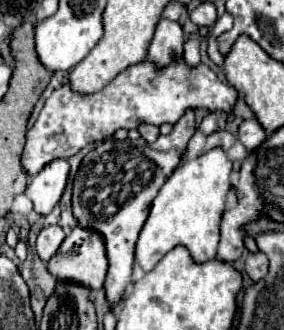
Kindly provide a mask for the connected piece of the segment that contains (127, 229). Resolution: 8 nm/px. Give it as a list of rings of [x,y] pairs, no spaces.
[[[188,109],[180,121],[174,125],[172,133],[162,135],[162,149],[154,149],[143,138],[137,140],[137,146],[130,149],[130,159],[124,163],[124,171],[116,173],[110,185],[102,185],[92,191],[72,191],[72,209],[74,217],[82,227],[92,227],[100,231],[106,239],[106,257],[110,261],[108,275],[106,275],[106,299],[112,305],[118,305],[126,287],[132,283],[132,267],[134,267],[134,249],[140,235],[140,229],[150,213],[150,203],[168,179],[168,175],[180,163],[182,153],[190,137],[196,131],[194,111]]]

